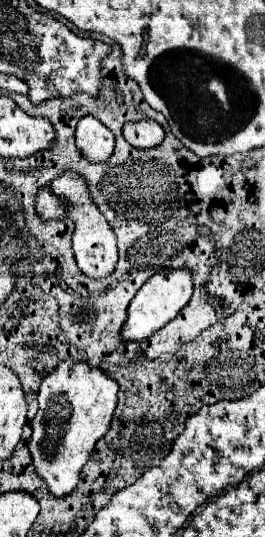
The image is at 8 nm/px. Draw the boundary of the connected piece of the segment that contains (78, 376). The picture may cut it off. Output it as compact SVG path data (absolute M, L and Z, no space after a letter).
M72 360L58 364L58 368L42 380L40 392L38 392L40 408L32 420L32 438L30 438L28 448L32 456L32 466L36 474L46 482L46 488L52 496L66 496L78 486L80 470L88 462L90 452L94 450L94 444L110 428L114 408L116 408L116 394L118 394L116 380L112 380L98 368L90 368L88 364L72 362Z

